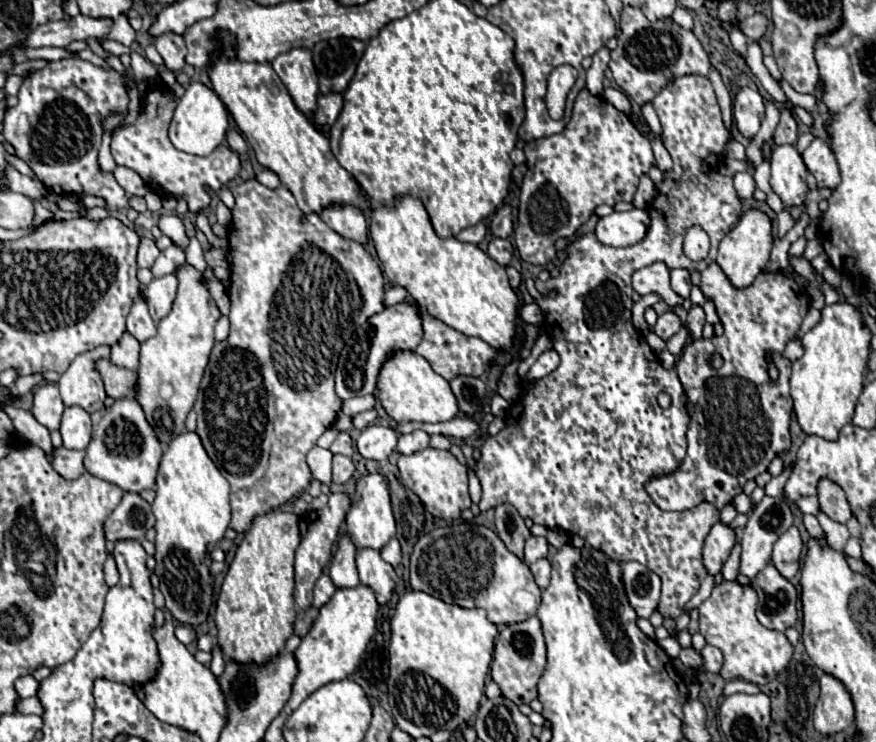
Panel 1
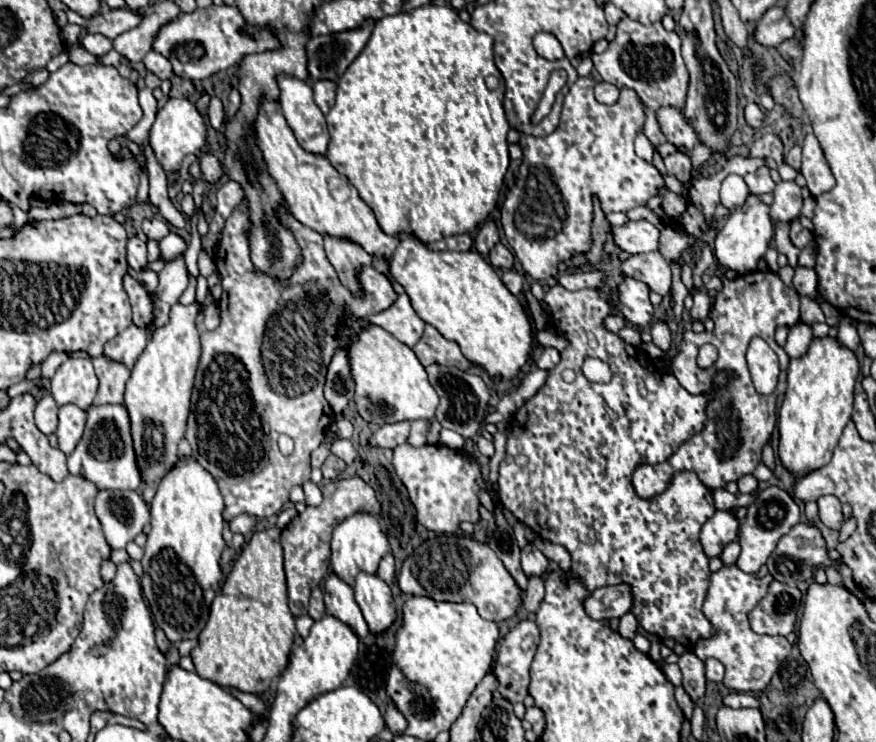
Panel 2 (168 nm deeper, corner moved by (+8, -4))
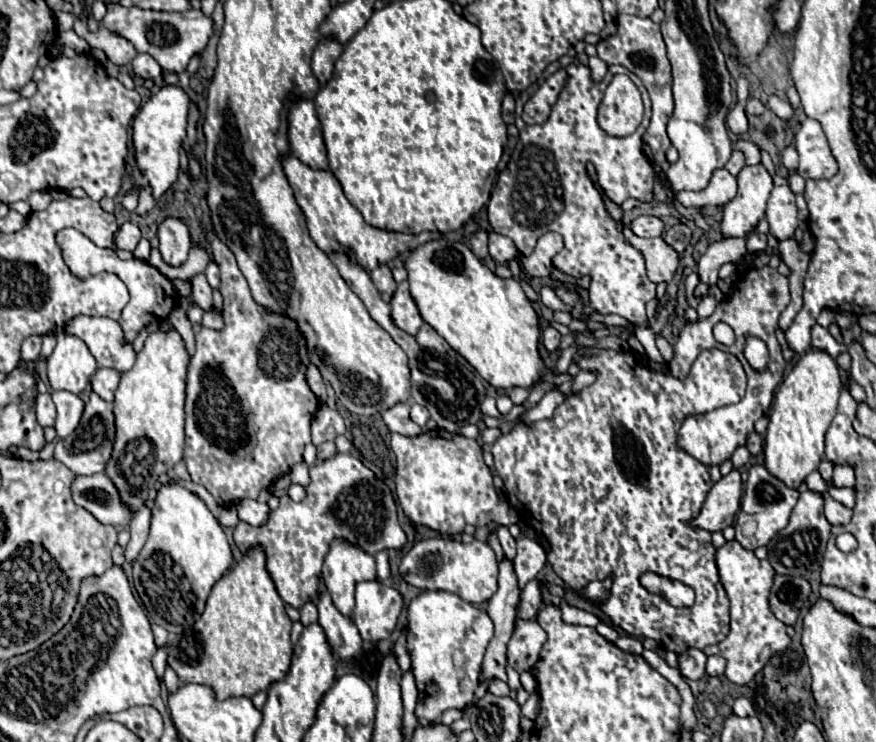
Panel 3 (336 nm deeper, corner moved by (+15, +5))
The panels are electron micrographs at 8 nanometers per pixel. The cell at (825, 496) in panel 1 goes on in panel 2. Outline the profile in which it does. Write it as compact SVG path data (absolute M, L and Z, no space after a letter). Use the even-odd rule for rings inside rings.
M824 495L816 503L820 509L820 521L830 529L840 529L842 527L842 505L840 505L840 501L832 495Z

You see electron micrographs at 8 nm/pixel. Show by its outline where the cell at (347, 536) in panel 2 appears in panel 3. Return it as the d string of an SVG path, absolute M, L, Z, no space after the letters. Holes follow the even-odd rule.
M335 540L323 564L323 582L343 616L351 616L355 604L355 584L363 580L375 580L375 560L361 548L343 540Z

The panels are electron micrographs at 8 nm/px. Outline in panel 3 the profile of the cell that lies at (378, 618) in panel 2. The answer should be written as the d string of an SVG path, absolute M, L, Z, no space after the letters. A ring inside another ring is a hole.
M359 582L355 590L353 622L363 640L379 642L391 636L397 618L403 610L403 596L399 590L373 582Z

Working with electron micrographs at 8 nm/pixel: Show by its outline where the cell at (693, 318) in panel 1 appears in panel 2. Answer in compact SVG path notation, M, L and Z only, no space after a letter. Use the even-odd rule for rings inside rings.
M696 293L692 299L694 299L694 305L690 309L692 319L704 321L708 317L708 313L710 313L710 297L706 293Z

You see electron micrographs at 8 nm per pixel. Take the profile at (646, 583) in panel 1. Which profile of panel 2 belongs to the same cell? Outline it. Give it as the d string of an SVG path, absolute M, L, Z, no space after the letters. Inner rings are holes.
M624 583L600 587L584 601L584 607L594 619L622 617L632 611L632 587Z

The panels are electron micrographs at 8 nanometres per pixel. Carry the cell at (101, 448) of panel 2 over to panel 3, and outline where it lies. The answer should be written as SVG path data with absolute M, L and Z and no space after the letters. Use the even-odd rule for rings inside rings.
M95 392L89 394L89 402L85 404L85 412L81 418L81 424L77 428L77 432L69 434L67 438L59 440L55 444L55 458L65 464L73 474L85 474L91 476L95 472L103 472L105 464L111 456L111 448L113 448L113 440L115 440L115 418L113 418L113 404L101 400Z

